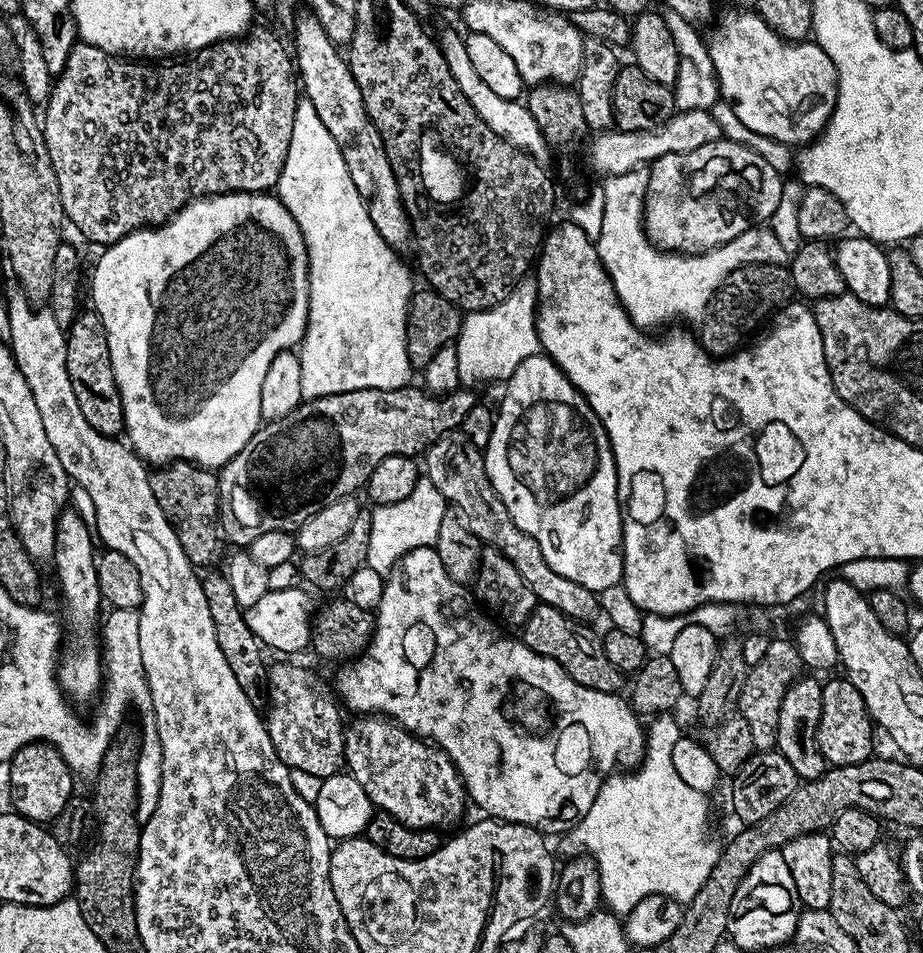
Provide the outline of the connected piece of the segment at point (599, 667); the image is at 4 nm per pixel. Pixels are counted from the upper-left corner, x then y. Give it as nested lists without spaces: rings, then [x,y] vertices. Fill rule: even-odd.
[[[537,603],[536,609],[529,614],[528,621],[522,626],[522,639],[526,646],[530,646],[530,650],[546,658],[554,658],[554,662],[558,662],[558,666],[562,666],[562,670],[570,674],[570,678],[574,678],[574,682],[590,690],[619,693],[623,684],[625,687],[626,676],[610,666],[610,658],[606,658],[604,653],[603,639],[596,637],[595,640],[584,632],[575,632],[575,628],[578,628],[577,621],[562,614],[562,610],[554,610],[554,606]]]

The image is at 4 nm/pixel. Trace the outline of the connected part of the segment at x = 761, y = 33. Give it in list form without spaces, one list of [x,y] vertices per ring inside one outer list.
[[[749,10],[749,12],[728,12],[720,20],[720,25],[712,32],[712,37],[708,36],[708,52],[713,59],[714,70],[716,71],[717,82],[719,84],[719,95],[724,100],[728,99],[732,103],[732,112],[736,115],[736,120],[744,128],[749,128],[752,132],[757,132],[760,136],[765,136],[768,142],[777,140],[789,146],[807,146],[819,137],[820,133],[828,125],[828,120],[832,116],[833,110],[838,103],[840,94],[840,84],[836,80],[836,67],[834,62],[830,62],[830,54],[822,50],[822,46],[815,42],[786,42],[777,32],[772,29],[760,16],[759,12]]]

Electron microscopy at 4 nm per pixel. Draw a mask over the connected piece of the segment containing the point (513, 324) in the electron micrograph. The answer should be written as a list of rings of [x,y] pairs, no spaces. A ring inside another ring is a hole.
[[[529,272],[515,283],[511,294],[492,308],[469,312],[461,321],[454,345],[458,356],[458,378],[463,387],[492,380],[507,381],[526,358],[541,353],[536,326],[537,278]]]

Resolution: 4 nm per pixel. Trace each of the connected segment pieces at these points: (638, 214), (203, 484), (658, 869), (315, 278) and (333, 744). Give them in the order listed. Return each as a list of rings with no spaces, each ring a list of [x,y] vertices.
[[[646,170],[623,172],[603,181],[602,232],[595,238],[596,249],[612,280],[616,296],[632,323],[641,330],[653,330],[679,316],[684,320],[699,321],[718,286],[722,286],[725,278],[743,265],[789,263],[789,252],[771,227],[763,225],[756,225],[729,243],[697,254],[666,252],[656,247],[644,231],[644,196],[648,184]]]
[[[173,460],[167,466],[160,466],[149,475],[150,490],[154,490],[154,498],[158,506],[162,506],[162,514],[170,522],[186,558],[193,566],[200,570],[208,570],[225,559],[226,541],[221,535],[221,502],[220,502],[220,477],[213,469],[201,468],[198,464],[190,464],[187,460]]]
[[[661,714],[651,721],[652,725],[646,728],[646,743],[644,746],[643,757],[635,770],[629,771],[628,776],[620,776],[621,774],[613,774],[605,780],[604,784],[598,790],[598,798],[594,798],[594,806],[590,806],[590,810],[586,810],[586,814],[580,819],[580,823],[575,825],[571,830],[563,833],[560,848],[565,853],[565,857],[571,858],[580,853],[587,853],[593,856],[598,862],[598,870],[602,878],[602,900],[605,905],[613,913],[627,914],[630,910],[634,910],[634,906],[638,906],[638,902],[647,896],[668,896],[672,900],[687,902],[698,894],[698,890],[702,890],[702,886],[706,882],[706,878],[710,878],[710,870],[714,870],[714,866],[720,857],[721,845],[712,841],[712,836],[708,833],[708,800],[709,797],[703,792],[686,786],[686,782],[682,782],[682,777],[678,774],[678,770],[674,770],[674,742],[678,742],[682,735],[682,729],[676,725],[675,715]]]
[[[307,98],[301,99],[296,105],[294,114],[294,134],[290,134],[290,150],[286,154],[286,162],[282,166],[280,181],[276,183],[275,195],[290,210],[294,222],[302,230],[302,238],[308,247],[308,273],[310,274],[310,302],[308,303],[308,325],[304,338],[298,345],[298,355],[302,366],[302,394],[304,400],[317,400],[330,394],[342,394],[350,390],[363,388],[403,388],[409,383],[408,375],[414,372],[406,354],[406,326],[408,325],[408,301],[412,299],[414,285],[408,268],[399,260],[397,249],[391,248],[378,234],[374,222],[370,222],[370,214],[354,186],[354,178],[350,178],[350,170],[346,170],[346,162],[342,162],[342,150],[338,150],[338,142],[330,138],[330,130],[322,126],[322,118],[318,118],[318,110],[314,110]]]
[[[272,664],[266,677],[266,696],[270,703],[266,711],[266,727],[270,734],[270,742],[276,751],[276,757],[289,770],[306,770],[306,774],[318,777],[337,775],[345,767],[344,762],[344,730],[346,720],[340,717],[341,705],[329,688],[308,668],[300,664]]]

